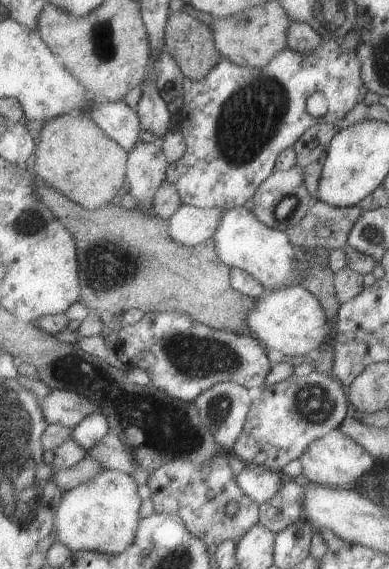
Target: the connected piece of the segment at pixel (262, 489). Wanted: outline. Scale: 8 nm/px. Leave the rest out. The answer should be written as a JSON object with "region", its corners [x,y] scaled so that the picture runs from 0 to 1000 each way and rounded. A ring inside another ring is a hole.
{"region":[[[679,819],[632,821],[607,842],[617,856],[668,888],[704,877],[730,859],[738,844],[725,830]]]}

